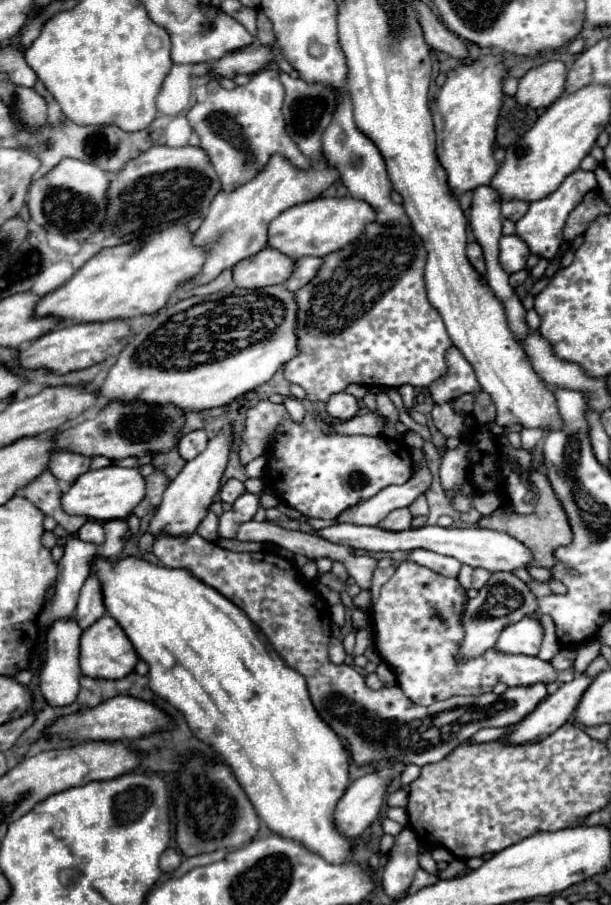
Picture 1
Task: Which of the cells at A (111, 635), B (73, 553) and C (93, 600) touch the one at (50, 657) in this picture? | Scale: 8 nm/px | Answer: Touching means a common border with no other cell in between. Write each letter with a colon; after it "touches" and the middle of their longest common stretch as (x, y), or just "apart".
A: touches (79, 653)
B: touches (59, 618)
C: touches (77, 622)

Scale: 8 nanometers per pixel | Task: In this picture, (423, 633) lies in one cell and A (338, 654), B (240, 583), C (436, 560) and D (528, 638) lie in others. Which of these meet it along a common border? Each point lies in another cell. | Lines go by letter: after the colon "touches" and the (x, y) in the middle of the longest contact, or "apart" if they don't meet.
A: apart
B: touches (440, 700)
C: touches (431, 569)
D: touches (514, 653)

